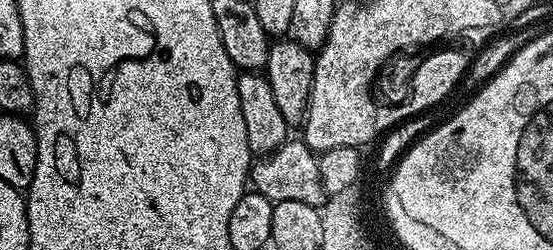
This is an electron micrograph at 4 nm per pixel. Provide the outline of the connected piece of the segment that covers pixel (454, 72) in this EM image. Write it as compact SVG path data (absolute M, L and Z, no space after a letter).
M467 29L459 37L461 47L453 49L443 49L429 56L426 55L420 60L417 71L413 77L413 85L411 86L411 95L404 103L384 105L376 100L371 105L372 112L372 134L374 138L378 138L387 130L399 125L410 118L424 114L432 110L433 106L439 104L457 85L464 80L468 68L471 66L475 56L486 44L487 33L481 29Z

